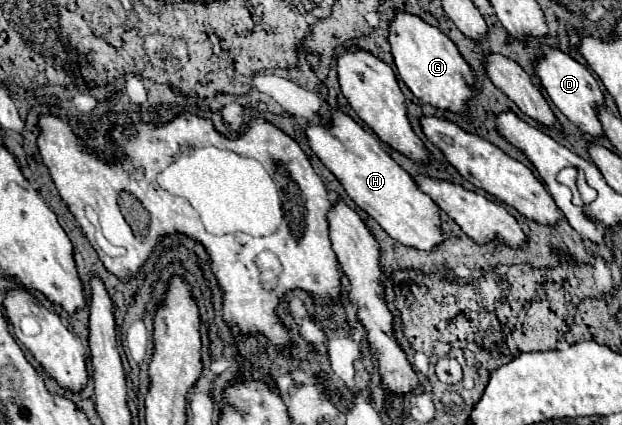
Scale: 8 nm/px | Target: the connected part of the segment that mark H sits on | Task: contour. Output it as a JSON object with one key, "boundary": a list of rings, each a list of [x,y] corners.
{"boundary":[[[333,111],[331,125],[307,127],[307,139],[313,153],[339,179],[351,201],[373,217],[397,243],[431,251],[445,241],[439,207],[417,187],[413,177],[385,153],[381,141],[373,133],[367,133],[345,113]]]}

